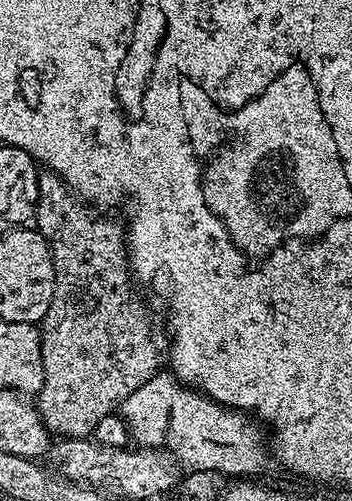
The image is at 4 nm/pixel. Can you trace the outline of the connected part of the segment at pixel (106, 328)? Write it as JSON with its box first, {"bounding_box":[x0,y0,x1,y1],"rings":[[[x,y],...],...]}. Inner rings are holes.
{"bounding_box":[36,173,168,439],"rings":[[[42,173],[38,176],[39,193],[36,228],[50,244],[51,255],[55,263],[55,293],[52,297],[51,307],[47,311],[46,318],[40,323],[40,342],[42,344],[42,368],[44,369],[44,385],[36,396],[36,406],[44,425],[49,429],[51,436],[62,439],[85,439],[93,436],[96,425],[100,425],[103,417],[115,414],[125,401],[140,385],[144,385],[153,375],[158,374],[164,367],[164,356],[168,351],[168,335],[154,324],[152,316],[146,312],[146,307],[142,303],[134,303],[138,295],[134,292],[135,284],[132,282],[132,272],[128,262],[128,252],[126,250],[126,232],[123,224],[109,223],[105,219],[105,214],[99,213],[93,206],[87,205],[79,199],[57,175],[53,173]]]}

